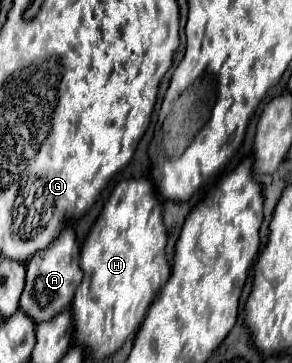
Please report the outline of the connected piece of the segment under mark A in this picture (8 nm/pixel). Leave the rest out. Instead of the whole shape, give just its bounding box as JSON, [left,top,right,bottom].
[19,228,83,324]

